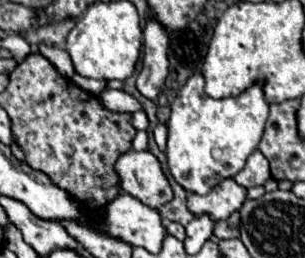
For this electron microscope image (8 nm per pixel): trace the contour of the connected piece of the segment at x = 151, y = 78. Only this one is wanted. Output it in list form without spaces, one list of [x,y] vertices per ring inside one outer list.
[[[147,19],[145,35],[145,53],[143,53],[143,69],[137,77],[137,89],[143,97],[155,99],[161,93],[161,87],[167,77],[169,59],[167,59],[167,31],[153,19]]]

